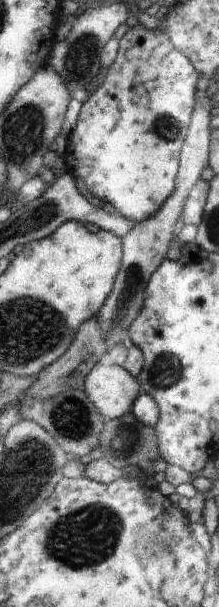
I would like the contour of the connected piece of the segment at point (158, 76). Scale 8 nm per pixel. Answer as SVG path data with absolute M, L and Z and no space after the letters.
M135 24L119 39L116 60L108 67L102 84L84 100L77 125L70 133L68 165L73 177L80 178L100 201L110 202L120 215L136 223L158 213L164 206L162 202L175 192L174 178L180 174L178 156L196 106L196 71L168 34Z

